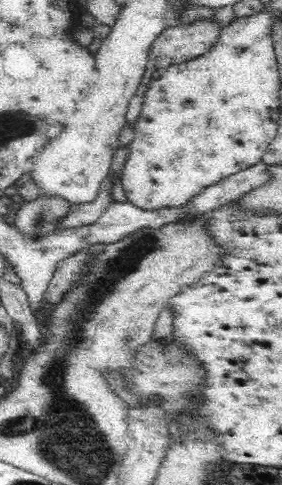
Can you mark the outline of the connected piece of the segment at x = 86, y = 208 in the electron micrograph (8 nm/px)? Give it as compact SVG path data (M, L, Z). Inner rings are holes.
M108 175L99 184L96 198L89 203L80 203L66 220L62 220L62 226L73 227L80 225L89 225L93 223L100 214L106 210L105 208L112 203L110 197L110 178Z

